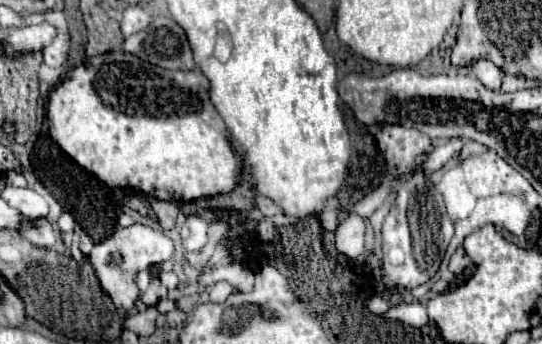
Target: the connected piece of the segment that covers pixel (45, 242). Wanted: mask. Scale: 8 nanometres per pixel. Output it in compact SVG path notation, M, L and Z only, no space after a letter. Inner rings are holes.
M37 218L35 222L21 222L19 232L23 238L27 238L31 244L41 248L51 248L57 240L53 226L47 222L47 218Z

